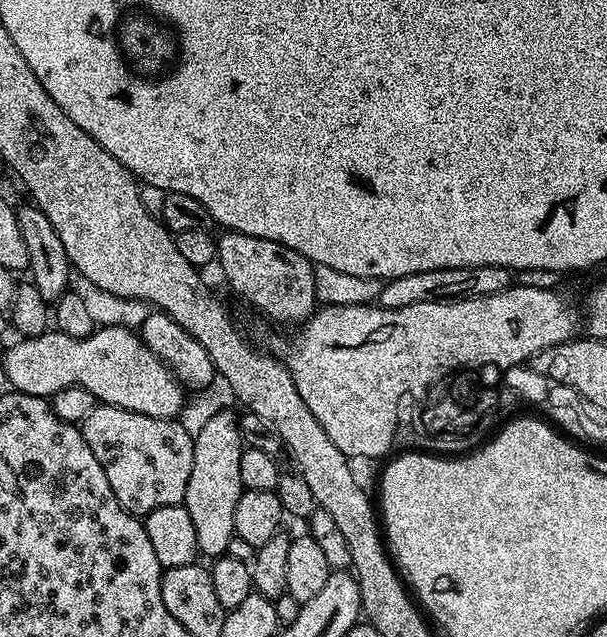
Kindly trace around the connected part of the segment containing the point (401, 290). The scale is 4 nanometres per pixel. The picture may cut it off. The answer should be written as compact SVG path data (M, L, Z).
M446 266L429 272L413 272L405 276L388 278L377 299L378 305L390 310L409 308L409 304L426 302L460 302L481 296L493 296L512 285L513 274L504 266Z

